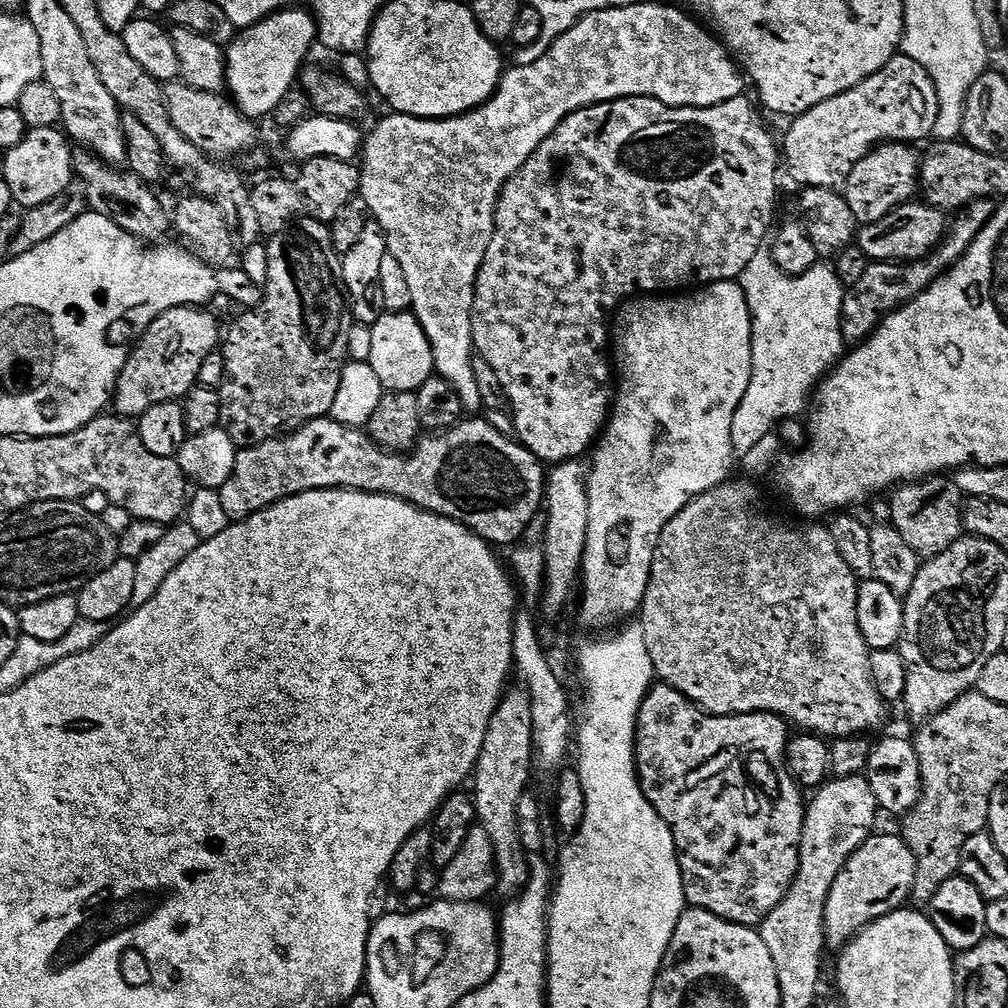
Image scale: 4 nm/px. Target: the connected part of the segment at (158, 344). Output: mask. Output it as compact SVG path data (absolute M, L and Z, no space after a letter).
M200 306L171 308L162 313L140 335L140 339L135 341L132 351L129 352L126 366L120 371L120 377L116 383L114 393L115 415L125 418L139 418L146 414L146 410L150 410L159 404L183 401L184 396L198 382L198 370L202 370L202 362L206 362L206 358L211 352L217 351L222 340L222 328L220 332L219 322L210 313L204 311L208 310Z

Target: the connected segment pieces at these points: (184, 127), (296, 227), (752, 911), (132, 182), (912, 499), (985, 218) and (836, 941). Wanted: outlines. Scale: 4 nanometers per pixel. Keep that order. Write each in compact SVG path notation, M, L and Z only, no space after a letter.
M183 82L165 83L163 89L170 122L174 122L178 134L182 134L186 142L194 142L194 146L198 146L198 150L202 150L204 155L211 158L240 158L257 147L257 121L253 117L245 116L231 99L225 98L219 92L194 90L194 86L186 86Z
M300 218L271 237L266 244L270 274L262 288L262 299L248 310L253 312L238 317L232 329L227 329L222 344L226 374L218 389L222 402L220 423L237 449L274 440L312 420L325 419L332 411L338 382L342 382L340 372L348 360L348 339L354 323L348 293L344 291L344 262L334 246L333 235L333 229L320 220Z
M663 682L653 683L652 687L648 689L648 693L642 702L640 713L636 719L636 779L640 781L640 789L642 790L642 794L646 794L650 806L654 806L654 810L670 826L670 830L674 834L676 857L680 863L680 873L684 879L684 899L691 907L710 910L710 914L718 914L718 918L729 920L735 924L758 926L770 914L770 910L774 910L774 906L778 906L778 902L782 902L782 898L786 898L786 894L790 890L790 886L794 882L794 878L800 869L800 843L802 842L802 826L804 825L804 809L806 807L805 793L802 791L800 785L796 783L796 780L788 769L788 742L790 739L790 731L788 732L788 728L790 729L789 721L769 712L751 712L750 714L738 714L737 716L712 716L709 712L705 712L703 708L699 708L697 704L693 704L692 701L688 700L680 692L676 692L674 686Z
M86 150L73 153L73 173L86 186L89 211L110 218L119 228L146 244L163 243L169 237L167 234L172 230L169 211L167 214L161 200L154 192L156 190L144 180L132 172L108 165Z
M937 474L923 480L905 482L899 485L891 493L891 496L890 523L896 527L898 534L902 534L902 538L906 538L906 546L910 546L910 550L914 550L921 558L931 558L950 550L950 546L954 546L954 542L958 542L961 536L965 535L964 501L966 497L958 490L955 479L945 478L943 475Z
M995 199L975 200L973 204L959 209L951 221L944 241L930 255L921 260L905 260L893 262L882 260L867 265L858 282L846 288L842 302L842 318L840 329L845 345L863 344L884 317L896 312L902 305L909 304L918 294L922 294L940 276L948 272L970 250L974 238L978 238L981 230L994 218L998 207Z
M903 835L869 836L846 862L830 886L824 915L824 942L829 949L843 950L863 928L878 918L905 907L914 886L914 854L906 846Z

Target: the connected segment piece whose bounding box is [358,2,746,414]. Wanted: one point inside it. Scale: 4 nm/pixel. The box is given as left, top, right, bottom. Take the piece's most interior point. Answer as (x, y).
(432, 185)

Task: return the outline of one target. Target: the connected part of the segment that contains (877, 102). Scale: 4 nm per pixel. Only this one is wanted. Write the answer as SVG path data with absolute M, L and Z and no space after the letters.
M903 54L893 56L880 72L875 72L858 86L806 110L795 117L788 128L788 137L782 140L782 160L786 172L793 176L804 188L839 189L846 181L850 170L877 144L893 142L917 142L929 139L934 130L934 122L938 122L938 90L934 90L934 82L914 58Z

